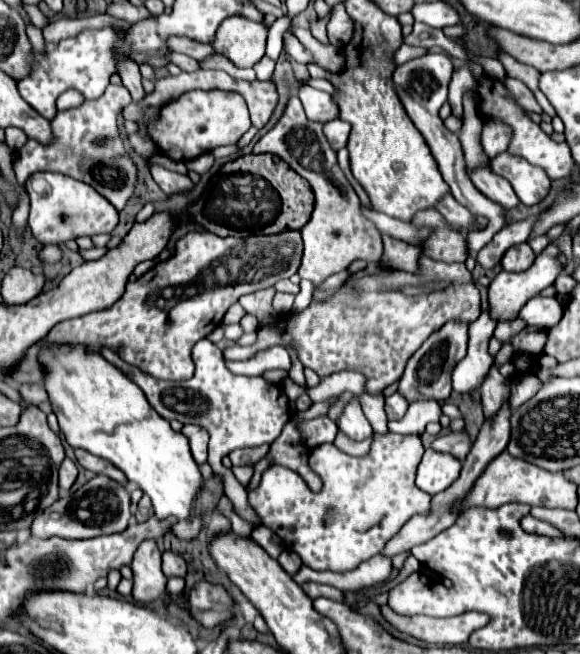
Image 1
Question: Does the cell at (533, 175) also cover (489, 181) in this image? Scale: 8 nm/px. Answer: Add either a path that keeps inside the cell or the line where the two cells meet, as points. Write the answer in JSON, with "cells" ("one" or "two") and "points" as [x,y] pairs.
{"cells":"two","points":[[489,163],[494,173],[505,177],[510,182],[512,189],[514,189],[521,202]]}

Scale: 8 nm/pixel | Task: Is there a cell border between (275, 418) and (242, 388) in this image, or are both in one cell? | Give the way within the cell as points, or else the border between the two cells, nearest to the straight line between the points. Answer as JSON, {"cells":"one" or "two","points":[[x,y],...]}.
{"cells":"one","points":[[274,415]]}

